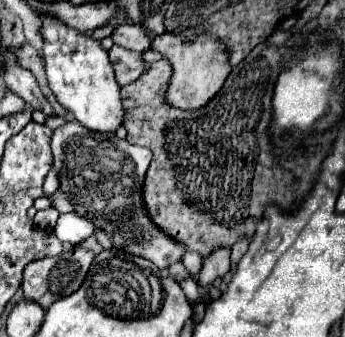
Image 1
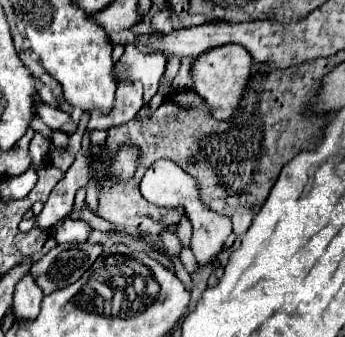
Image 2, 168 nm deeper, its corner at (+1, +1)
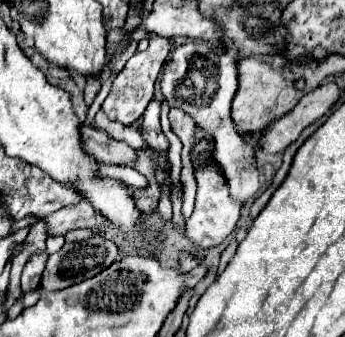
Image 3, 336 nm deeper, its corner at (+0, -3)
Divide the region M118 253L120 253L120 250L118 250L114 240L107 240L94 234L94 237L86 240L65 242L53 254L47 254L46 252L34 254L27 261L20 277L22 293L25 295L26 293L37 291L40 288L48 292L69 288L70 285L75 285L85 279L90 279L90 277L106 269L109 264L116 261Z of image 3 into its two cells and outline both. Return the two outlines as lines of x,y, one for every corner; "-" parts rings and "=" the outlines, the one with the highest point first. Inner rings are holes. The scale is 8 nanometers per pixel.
96,234
86,240
65,242
56,253
48,254
45,270
43,270
40,281
40,288
48,292
59,291
85,279
90,279
90,277
97,275
97,273
106,269
109,264
116,261
118,253
120,253
120,250
118,250
114,240
104,239
=
41,252
40,254
32,255
27,261
20,277
20,287
23,295
40,289
40,281
43,270
45,270
47,258
48,254

